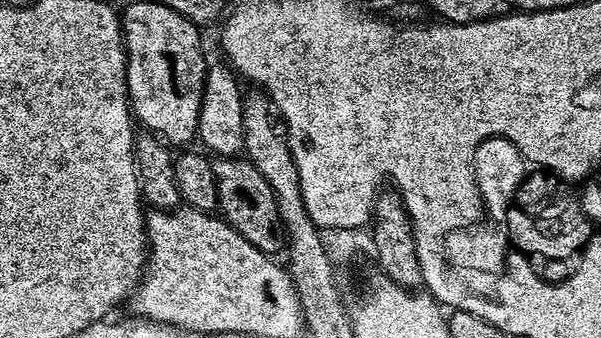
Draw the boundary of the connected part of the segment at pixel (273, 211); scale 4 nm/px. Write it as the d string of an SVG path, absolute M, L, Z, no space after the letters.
M215 157L211 161L211 170L219 196L217 209L223 220L232 225L242 237L249 239L249 243L253 243L253 247L262 253L278 254L278 249L284 248L285 241L282 236L279 238L281 224L278 203L273 187L266 182L265 176L257 171L251 161L239 157Z

